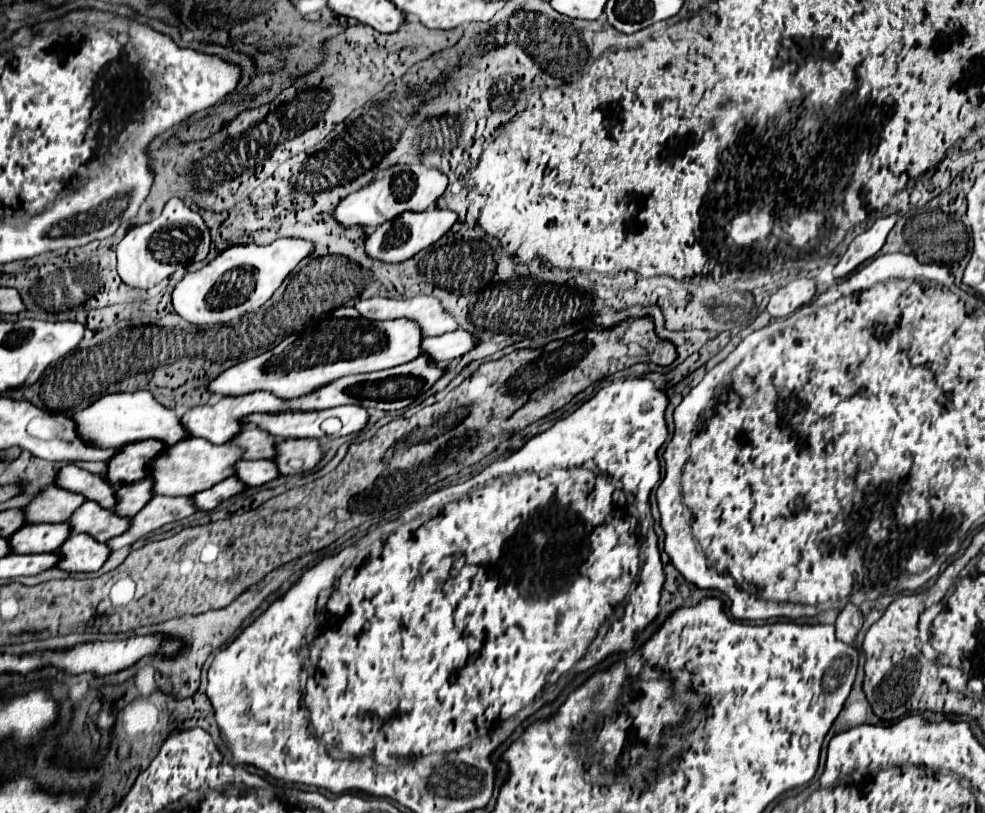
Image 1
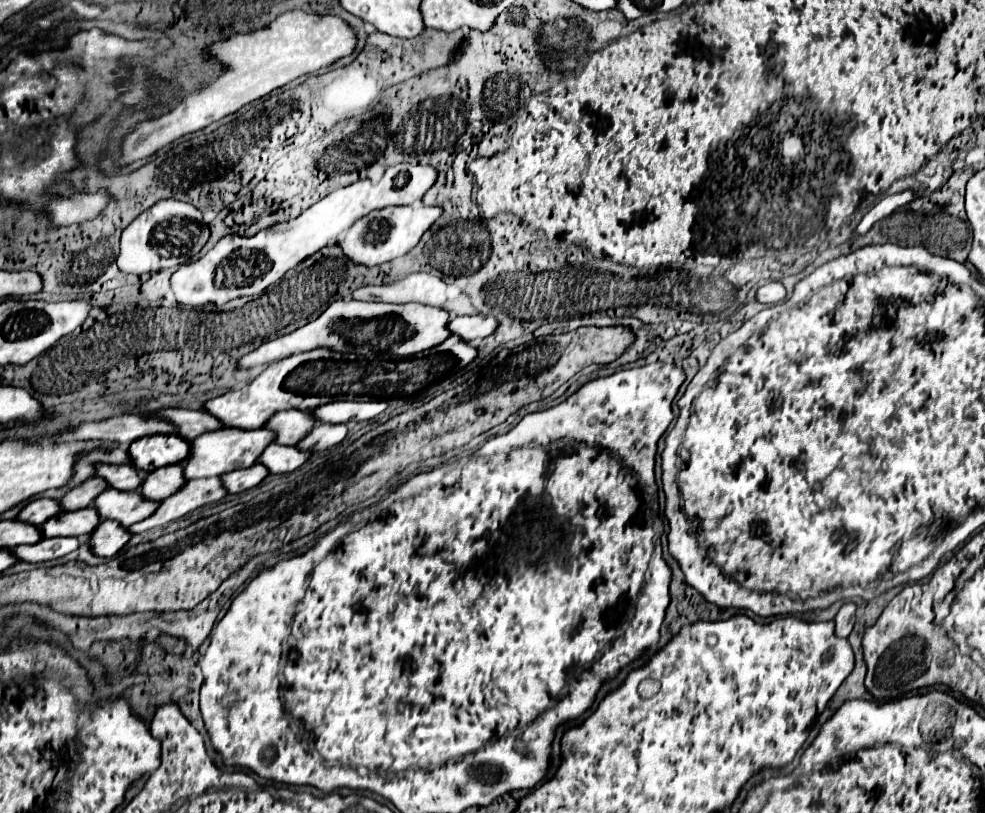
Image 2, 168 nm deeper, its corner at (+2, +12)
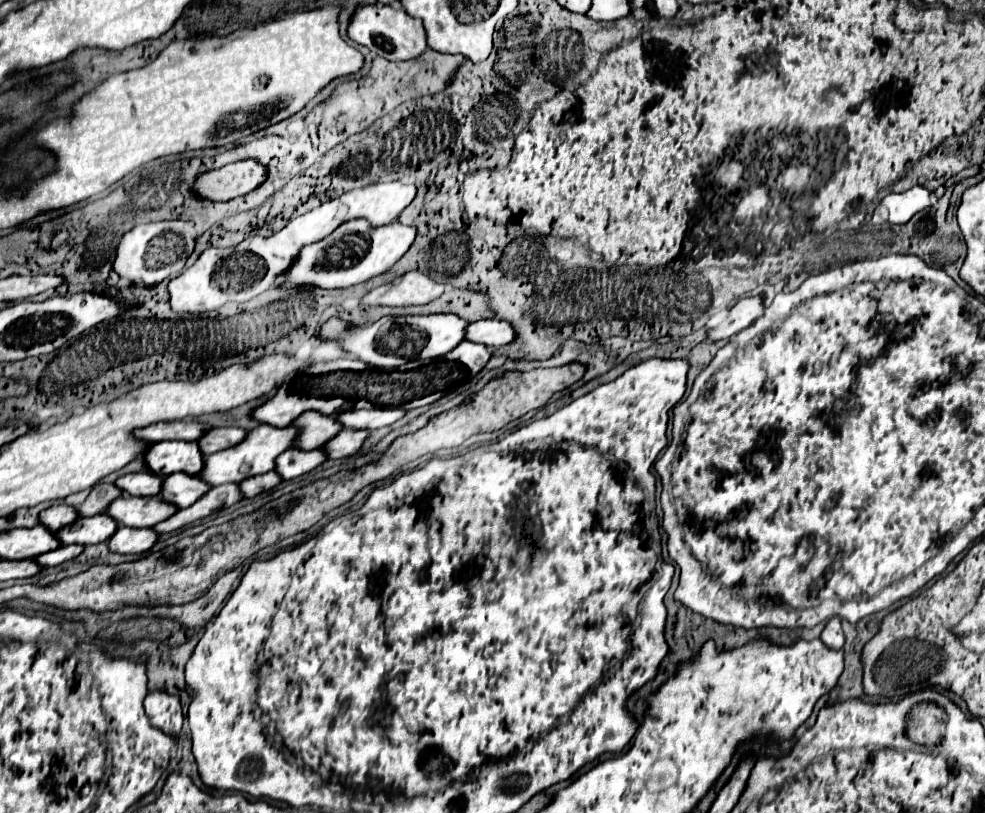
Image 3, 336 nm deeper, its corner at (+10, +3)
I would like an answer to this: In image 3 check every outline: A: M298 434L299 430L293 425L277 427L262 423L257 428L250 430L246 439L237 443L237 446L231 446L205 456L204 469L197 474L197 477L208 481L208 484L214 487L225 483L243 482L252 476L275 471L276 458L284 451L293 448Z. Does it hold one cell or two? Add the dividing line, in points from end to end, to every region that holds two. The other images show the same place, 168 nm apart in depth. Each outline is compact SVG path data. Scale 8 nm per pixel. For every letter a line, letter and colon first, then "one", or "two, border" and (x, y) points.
A: one

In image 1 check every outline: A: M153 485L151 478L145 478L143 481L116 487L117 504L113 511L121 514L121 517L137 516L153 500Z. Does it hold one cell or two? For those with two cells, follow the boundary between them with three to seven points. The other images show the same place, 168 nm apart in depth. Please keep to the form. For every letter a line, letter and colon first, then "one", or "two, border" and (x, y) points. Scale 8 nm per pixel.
A: one

